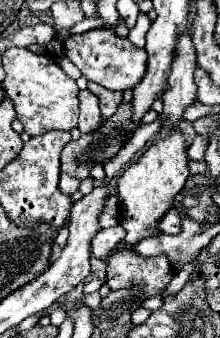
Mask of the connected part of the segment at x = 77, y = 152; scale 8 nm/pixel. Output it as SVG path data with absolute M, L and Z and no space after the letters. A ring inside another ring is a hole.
M120 104L118 106L118 112L104 120L102 128L98 132L92 132L92 134L82 134L80 140L76 142L68 142L62 150L62 156L60 156L60 162L62 162L62 174L60 174L60 190L64 194L74 194L80 186L82 180L86 180L90 176L90 168L94 166L94 162L104 162L104 160L112 160L120 148L122 148L122 142L120 142L120 132L116 130L116 126L124 124L124 126L130 126L130 116L132 116L132 108L130 104Z

